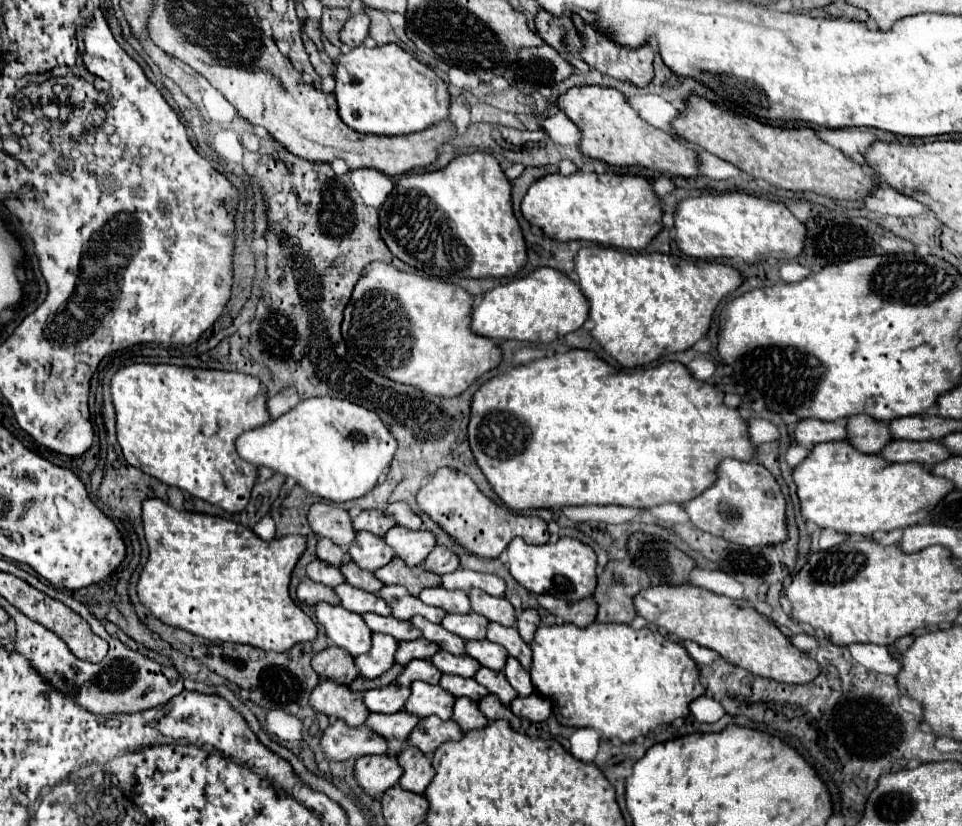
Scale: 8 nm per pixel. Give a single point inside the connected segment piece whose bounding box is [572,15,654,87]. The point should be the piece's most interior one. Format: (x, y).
(633, 65)

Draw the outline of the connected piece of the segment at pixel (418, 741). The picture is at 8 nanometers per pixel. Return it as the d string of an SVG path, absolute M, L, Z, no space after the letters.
M424 717L420 723L414 727L414 731L408 735L406 741L402 741L400 749L406 747L416 747L424 755L432 755L436 747L440 747L446 741L460 741L462 739L462 729L452 721L442 721L438 717Z

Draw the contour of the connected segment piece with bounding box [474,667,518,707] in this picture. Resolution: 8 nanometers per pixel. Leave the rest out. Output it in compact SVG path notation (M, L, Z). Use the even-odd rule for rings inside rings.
M480 667L478 673L474 675L474 679L476 679L480 685L484 685L490 693L494 693L506 707L508 707L510 701L518 695L518 693L514 693L514 689L508 685L508 681L506 681L506 677L504 677L502 671L490 671L490 669L486 669L486 667Z

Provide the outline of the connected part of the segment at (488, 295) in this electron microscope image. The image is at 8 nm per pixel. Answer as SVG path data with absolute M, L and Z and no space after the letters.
M538 267L526 277L498 285L482 295L482 301L472 309L472 331L494 341L526 341L526 343L552 343L570 331L582 327L588 317L588 305L578 285L564 273Z

